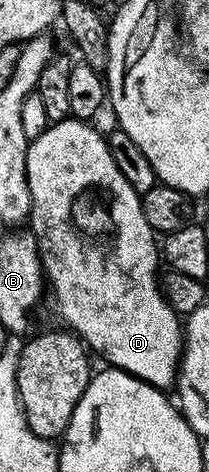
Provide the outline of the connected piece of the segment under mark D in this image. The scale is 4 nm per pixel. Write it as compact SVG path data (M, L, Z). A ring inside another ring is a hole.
M67 118L65 122L51 124L47 130L40 135L35 142L29 143L26 147L26 179L30 189L30 216L28 219L29 233L34 235L38 242L38 253L42 255L42 272L45 281L48 283L48 290L54 293L54 302L58 305L58 314L63 318L65 325L73 333L82 339L83 343L91 351L94 350L102 358L107 358L109 365L116 370L123 370L129 374L134 374L140 380L159 388L173 387L178 377L178 363L182 360L182 347L184 345L184 326L180 321L180 314L171 306L167 295L162 295L162 290L158 287L158 262L160 266L160 246L156 239L156 231L150 227L148 220L144 220L142 215L142 200L140 195L120 176L120 168L116 168L116 160L112 160L110 143L105 137L102 138L93 130L91 123L77 118ZM106 190L114 190L114 226L118 226L118 246L114 246L114 254L110 254L110 262L106 262ZM78 214L86 214L86 222L94 222L94 230L85 230L82 234L82 246L78 246Z

